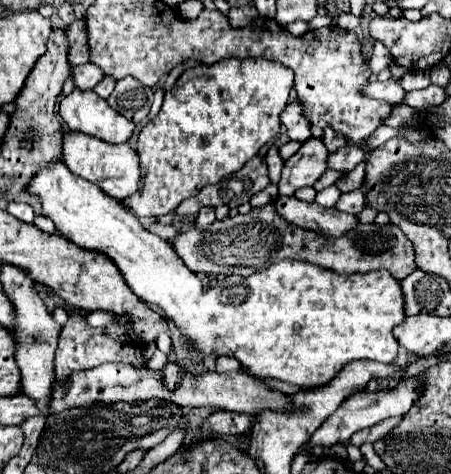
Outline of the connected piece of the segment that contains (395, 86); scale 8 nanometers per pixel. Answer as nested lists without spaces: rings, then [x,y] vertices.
[[[389,78],[387,82],[369,82],[369,86],[363,88],[363,94],[375,100],[385,100],[389,104],[399,104],[405,98],[405,90],[395,78]]]

